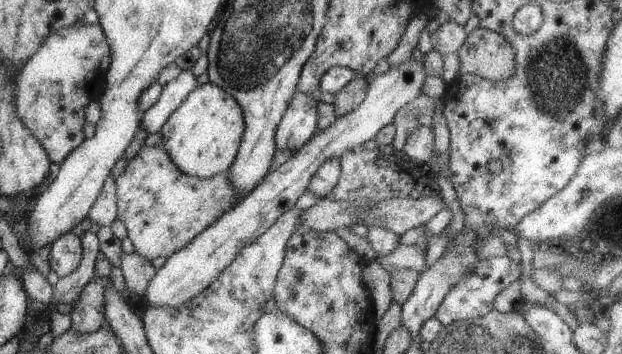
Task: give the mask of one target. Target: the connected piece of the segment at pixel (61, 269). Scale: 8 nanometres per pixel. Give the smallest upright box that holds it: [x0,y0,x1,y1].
[50,233,83,277]

